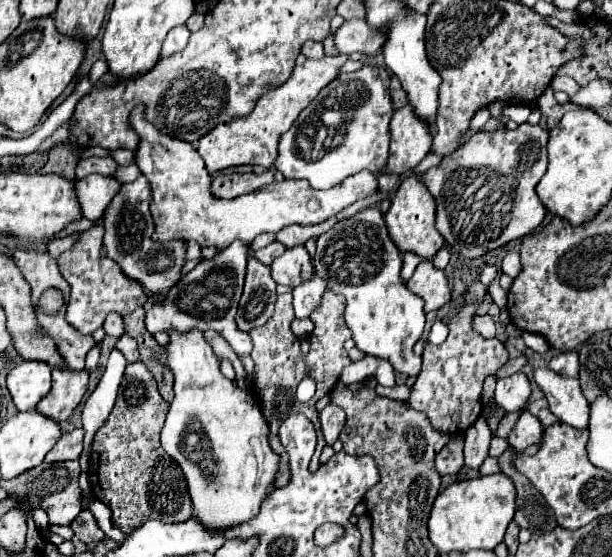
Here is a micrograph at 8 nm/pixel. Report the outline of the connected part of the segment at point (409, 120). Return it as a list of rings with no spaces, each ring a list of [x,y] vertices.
[[[406,105],[394,111],[390,121],[390,157],[388,157],[388,173],[402,175],[404,171],[414,169],[432,147],[432,127],[416,117],[414,107]]]

